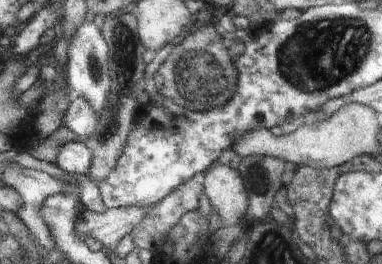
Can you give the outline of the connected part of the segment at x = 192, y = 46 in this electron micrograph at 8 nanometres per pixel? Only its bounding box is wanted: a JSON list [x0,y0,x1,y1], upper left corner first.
[154,26,237,111]

